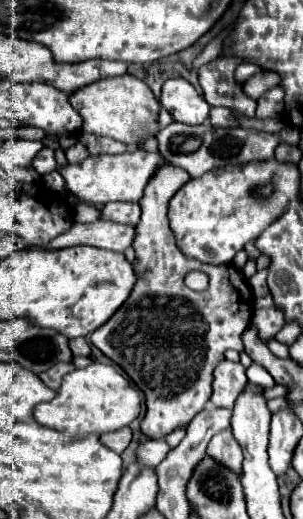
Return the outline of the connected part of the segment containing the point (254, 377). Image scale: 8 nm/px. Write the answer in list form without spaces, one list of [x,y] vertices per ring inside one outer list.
[[[252,364],[252,366],[246,370],[246,376],[248,376],[248,380],[250,380],[252,384],[266,386],[266,388],[274,388],[274,386],[276,386],[276,382],[274,382],[274,378],[268,374],[268,370],[262,368],[262,366],[258,366],[258,364]]]

